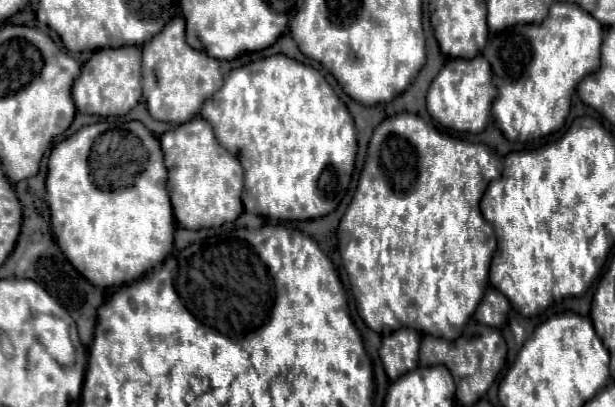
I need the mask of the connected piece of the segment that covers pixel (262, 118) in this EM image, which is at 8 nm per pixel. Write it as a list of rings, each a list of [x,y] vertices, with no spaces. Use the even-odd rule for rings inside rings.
[[[273,55],[261,61],[255,61],[251,65],[243,65],[239,69],[233,69],[229,73],[229,77],[225,79],[223,87],[205,101],[203,109],[201,109],[201,117],[207,119],[215,131],[217,141],[231,153],[235,155],[243,169],[245,169],[245,193],[243,193],[243,205],[245,211],[249,213],[257,213],[257,215],[265,215],[265,217],[273,217],[273,219],[281,219],[281,221],[307,221],[307,219],[317,219],[323,215],[329,215],[335,211],[335,207],[341,203],[341,199],[345,197],[347,185],[351,181],[351,173],[353,173],[353,165],[355,165],[355,153],[357,153],[357,137],[355,137],[355,125],[353,125],[353,117],[349,117],[349,111],[345,107],[345,103],[335,95],[335,91],[331,89],[331,85],[325,81],[325,77],[313,69],[307,67],[287,55]]]

